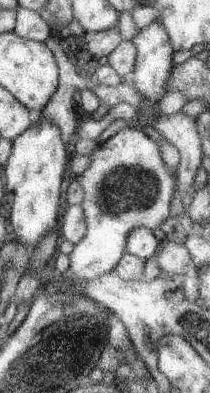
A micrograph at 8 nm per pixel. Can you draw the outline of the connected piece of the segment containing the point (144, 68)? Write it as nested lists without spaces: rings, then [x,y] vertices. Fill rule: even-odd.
[[[152,21],[148,27],[138,30],[132,37],[131,43],[134,45],[136,58],[134,68],[126,81],[130,87],[140,94],[142,103],[138,107],[134,105],[133,108],[137,114],[135,125],[144,128],[162,118],[158,103],[160,98],[168,91],[166,83],[174,67],[172,62],[174,52],[170,48],[166,31],[156,21]]]

